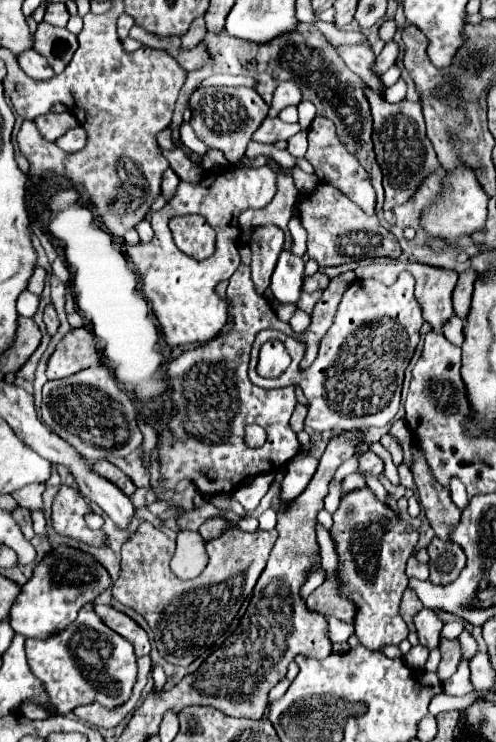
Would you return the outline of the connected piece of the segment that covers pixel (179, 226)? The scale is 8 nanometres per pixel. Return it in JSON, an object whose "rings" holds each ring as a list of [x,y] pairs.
{"rings":[[[174,217],[174,221],[170,221],[170,229],[174,233],[176,247],[185,254],[203,260],[214,253],[216,233],[204,217]]]}

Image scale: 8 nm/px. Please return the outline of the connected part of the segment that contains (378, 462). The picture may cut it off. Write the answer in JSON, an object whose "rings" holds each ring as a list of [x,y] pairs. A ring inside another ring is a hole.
{"rings":[[[366,451],[366,453],[360,457],[360,467],[358,467],[358,471],[360,471],[362,475],[364,475],[366,471],[370,471],[372,475],[380,475],[380,473],[384,473],[384,461],[382,461],[378,455]]]}

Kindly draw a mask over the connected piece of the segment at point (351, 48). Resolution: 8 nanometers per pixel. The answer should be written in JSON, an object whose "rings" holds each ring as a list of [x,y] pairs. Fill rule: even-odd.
{"rings":[[[342,45],[342,47],[338,47],[338,55],[348,65],[348,69],[358,73],[370,89],[374,89],[376,93],[382,95],[380,77],[370,69],[370,65],[376,59],[376,55],[372,53],[370,47],[366,47],[366,45]]]}

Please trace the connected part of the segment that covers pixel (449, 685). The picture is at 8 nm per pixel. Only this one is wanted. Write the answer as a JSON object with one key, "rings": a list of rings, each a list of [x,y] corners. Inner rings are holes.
{"rings":[[[462,661],[458,665],[458,671],[444,681],[444,693],[446,695],[466,695],[472,691],[472,683],[470,683],[470,667],[468,661]]]}

